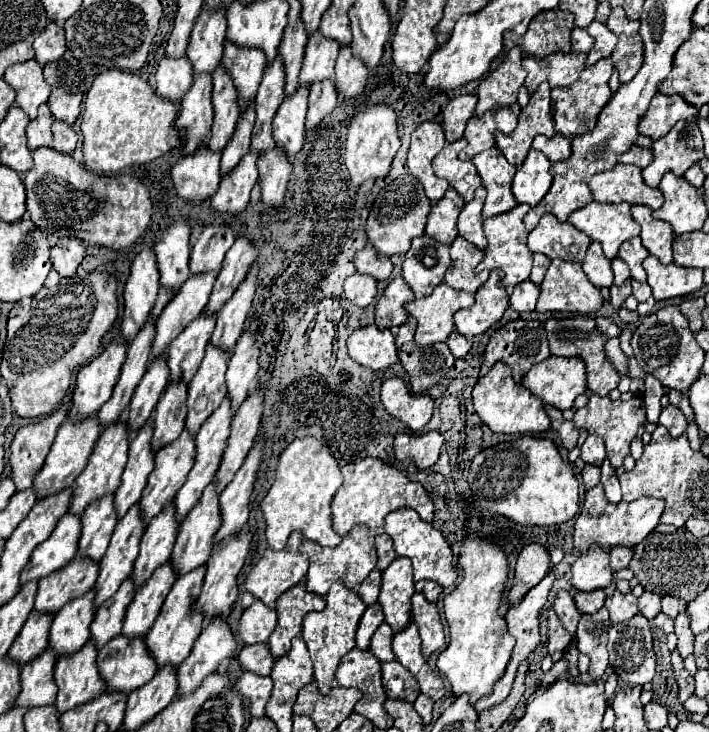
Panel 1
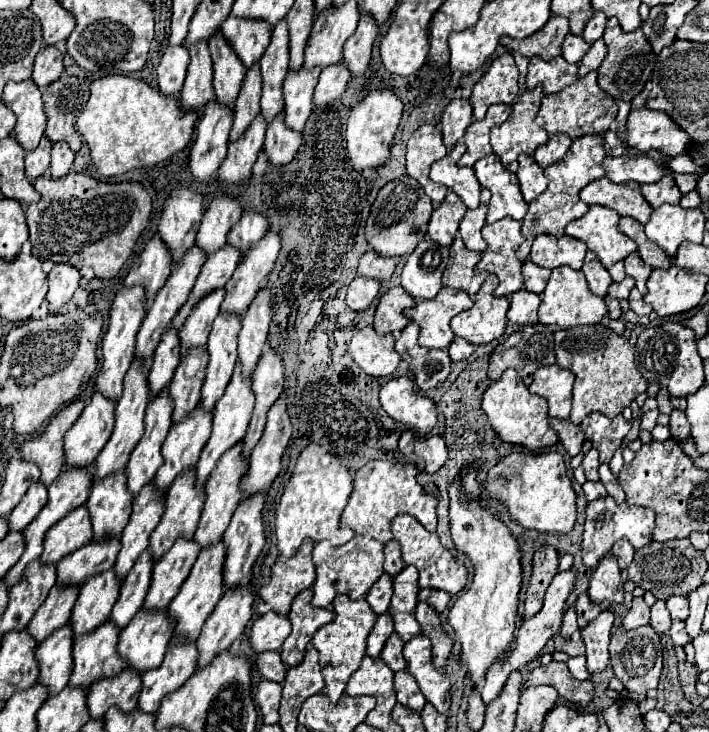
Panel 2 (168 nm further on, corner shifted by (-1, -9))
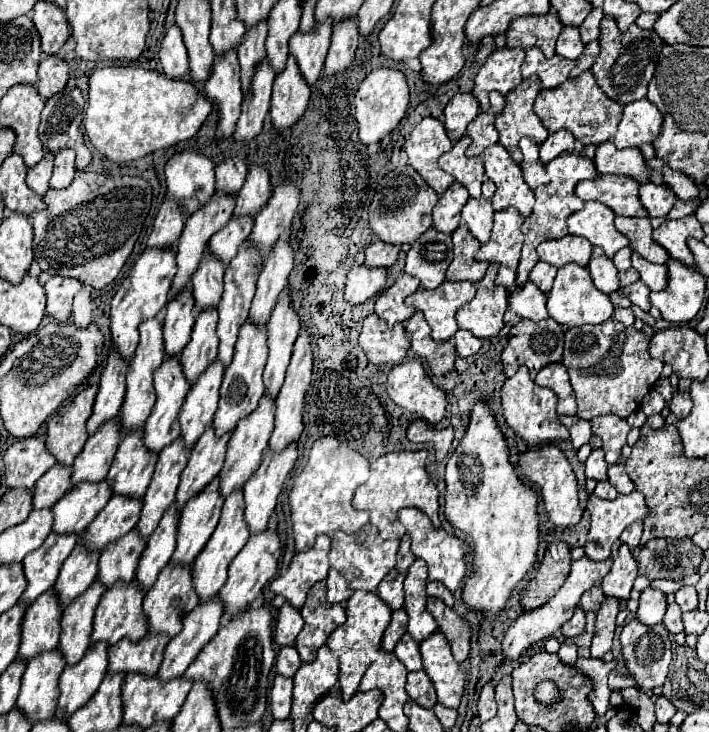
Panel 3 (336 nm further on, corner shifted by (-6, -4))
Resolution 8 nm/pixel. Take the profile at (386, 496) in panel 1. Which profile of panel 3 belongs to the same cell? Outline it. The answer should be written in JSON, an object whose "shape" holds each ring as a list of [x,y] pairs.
{"shape":[[[419,450],[419,452],[391,452],[385,454],[381,458],[377,458],[371,464],[371,478],[355,490],[353,496],[353,508],[355,510],[365,510],[371,516],[371,524],[377,526],[379,530],[385,528],[387,524],[397,520],[397,512],[405,506],[415,506],[421,512],[425,512],[433,526],[439,526],[439,490],[437,486],[429,480],[427,472],[425,472],[425,460],[427,460],[427,452]]]}

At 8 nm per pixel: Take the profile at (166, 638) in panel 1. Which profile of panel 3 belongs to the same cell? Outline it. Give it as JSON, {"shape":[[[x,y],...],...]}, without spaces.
{"shape":[[[237,488],[237,492],[233,492],[225,500],[221,520],[219,520],[213,536],[209,538],[209,542],[205,544],[205,548],[195,558],[195,564],[193,564],[193,588],[201,602],[209,602],[225,586],[227,568],[229,568],[231,560],[237,556],[237,552],[241,552],[241,548],[247,544],[247,540],[249,540],[249,530],[247,530],[247,524],[243,522],[243,494],[241,494],[241,488]]]}

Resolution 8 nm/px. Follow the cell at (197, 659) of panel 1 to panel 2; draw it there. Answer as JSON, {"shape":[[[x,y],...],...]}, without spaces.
{"shape":[[[238,585],[236,589],[226,589],[220,603],[206,619],[202,633],[196,639],[200,661],[198,667],[208,665],[222,649],[230,647],[244,631],[252,617],[254,593],[250,585]]]}

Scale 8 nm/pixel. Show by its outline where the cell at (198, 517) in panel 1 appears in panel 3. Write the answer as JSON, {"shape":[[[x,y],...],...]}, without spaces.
{"shape":[[[265,394],[261,398],[257,410],[251,412],[247,418],[243,418],[237,424],[237,428],[231,432],[231,440],[227,444],[227,458],[225,458],[225,464],[223,464],[221,474],[219,474],[219,494],[223,498],[233,494],[235,488],[243,486],[257,472],[257,468],[261,464],[261,458],[263,458],[263,452],[267,450],[269,436],[273,432],[273,412],[275,412],[275,406],[273,406],[273,402]]]}

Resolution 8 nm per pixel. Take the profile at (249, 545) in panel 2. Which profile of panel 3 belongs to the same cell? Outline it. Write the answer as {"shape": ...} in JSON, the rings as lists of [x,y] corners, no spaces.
{"shape":[[[291,444],[281,454],[273,454],[267,450],[263,454],[263,462],[255,476],[243,486],[245,498],[245,522],[251,534],[259,534],[267,528],[269,518],[275,510],[277,496],[281,486],[295,466],[297,460],[297,446]]]}

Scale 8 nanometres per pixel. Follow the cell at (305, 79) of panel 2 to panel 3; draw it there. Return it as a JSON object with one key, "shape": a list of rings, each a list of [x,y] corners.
{"shape":[[[329,20],[321,28],[309,30],[307,34],[295,32],[295,36],[289,40],[289,52],[295,58],[303,80],[311,88],[317,84],[317,80],[321,76],[325,56],[327,56],[327,50],[329,50],[329,42],[331,42]]]}

